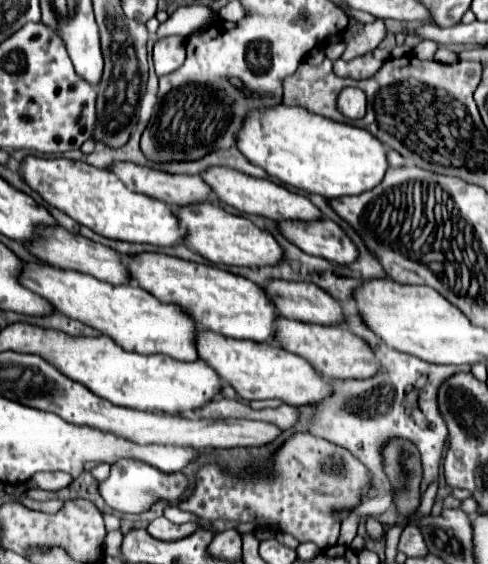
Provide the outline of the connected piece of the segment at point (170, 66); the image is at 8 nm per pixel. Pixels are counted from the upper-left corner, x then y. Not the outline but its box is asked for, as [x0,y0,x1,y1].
[154,36,184,76]

